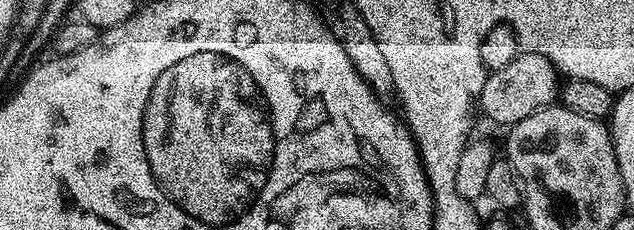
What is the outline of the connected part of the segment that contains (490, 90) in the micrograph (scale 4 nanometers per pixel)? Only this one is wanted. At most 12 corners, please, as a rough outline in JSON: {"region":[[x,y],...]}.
{"region":[[521,51],[488,74],[478,109],[511,127],[557,100],[550,59]]}

